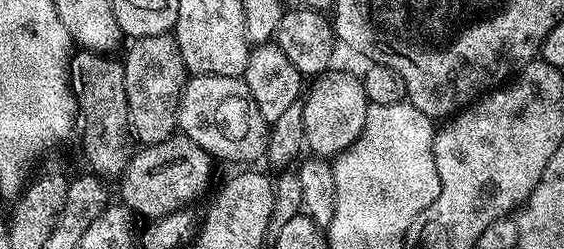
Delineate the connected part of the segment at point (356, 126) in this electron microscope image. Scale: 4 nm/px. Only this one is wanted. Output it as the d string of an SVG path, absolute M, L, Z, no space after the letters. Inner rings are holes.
M326 71L317 74L308 82L300 102L303 115L305 145L310 154L321 159L336 158L358 138L366 119L367 107L370 105L363 91L360 76L353 73L333 73Z

